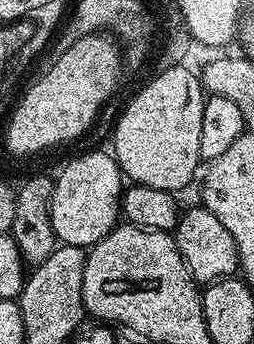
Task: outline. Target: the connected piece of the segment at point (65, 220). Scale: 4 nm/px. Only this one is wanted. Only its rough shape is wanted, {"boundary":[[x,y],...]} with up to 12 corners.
{"boundary":[[87,152],[54,177],[59,244],[90,249],[121,220],[114,155]]}

